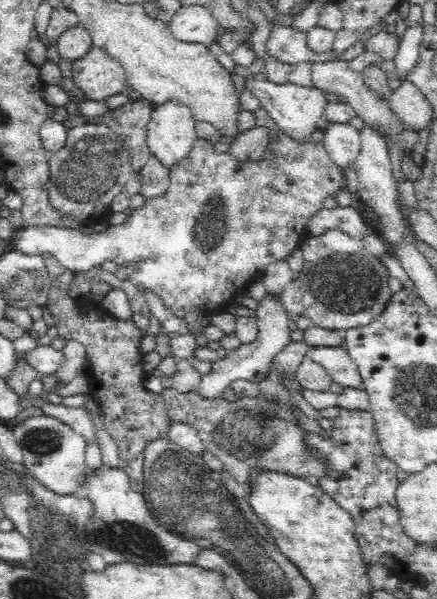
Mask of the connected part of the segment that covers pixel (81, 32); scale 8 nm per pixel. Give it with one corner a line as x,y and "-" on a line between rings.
81,24
63,32
57,40
56,46
57,56
67,60
69,64
83,60
89,54
89,50
94,48
89,31

